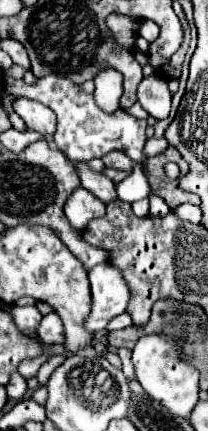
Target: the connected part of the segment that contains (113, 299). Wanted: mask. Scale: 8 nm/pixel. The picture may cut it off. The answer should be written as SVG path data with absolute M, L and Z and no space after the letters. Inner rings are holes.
M101 263L95 265L95 269L89 271L89 283L91 283L91 313L87 315L83 327L91 333L99 333L107 327L107 323L115 317L121 315L127 309L129 303L129 287L125 285L121 273L117 273L117 269L113 269L113 265L109 263Z

